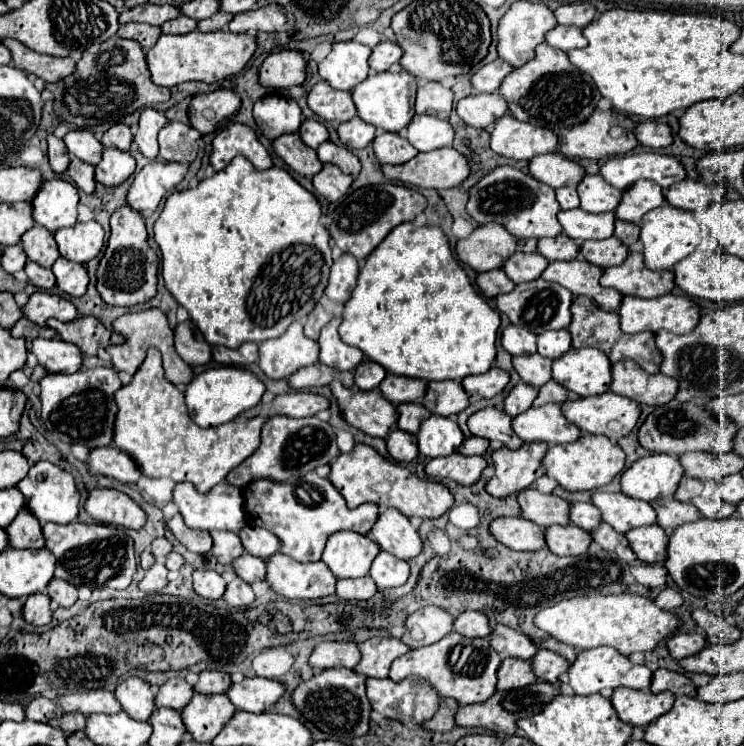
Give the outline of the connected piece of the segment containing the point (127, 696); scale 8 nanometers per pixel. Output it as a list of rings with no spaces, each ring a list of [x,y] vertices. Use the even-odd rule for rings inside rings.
[[[136,675],[124,679],[118,685],[116,697],[122,703],[122,709],[138,721],[148,721],[156,709],[156,689]]]

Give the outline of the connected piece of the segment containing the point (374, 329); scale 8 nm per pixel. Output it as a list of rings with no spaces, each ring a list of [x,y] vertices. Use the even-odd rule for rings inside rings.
[[[398,225],[366,259],[350,301],[344,305],[340,339],[358,347],[366,359],[382,365],[392,375],[424,381],[460,381],[468,375],[486,373],[496,357],[494,341],[500,327],[498,313],[474,291],[464,269],[452,257],[446,235],[440,227]]]

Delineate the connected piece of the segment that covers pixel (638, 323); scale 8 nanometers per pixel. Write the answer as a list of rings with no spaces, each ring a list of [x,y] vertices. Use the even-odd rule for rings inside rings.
[[[668,293],[668,295],[662,295],[658,299],[638,299],[638,297],[626,295],[622,299],[618,315],[620,315],[620,329],[624,333],[642,333],[642,331],[656,333],[660,329],[666,329],[666,331],[684,335],[684,333],[690,333],[698,325],[700,307],[686,295],[676,297],[676,295]]]

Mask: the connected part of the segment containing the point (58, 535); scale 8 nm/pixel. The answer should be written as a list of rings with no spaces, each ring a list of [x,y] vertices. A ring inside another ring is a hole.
[[[46,523],[42,527],[46,549],[56,557],[56,571],[54,577],[68,581],[74,587],[86,585],[90,589],[126,589],[132,581],[132,573],[136,571],[134,561],[134,545],[124,529],[114,525],[86,525],[86,523],[68,523],[56,525]]]

